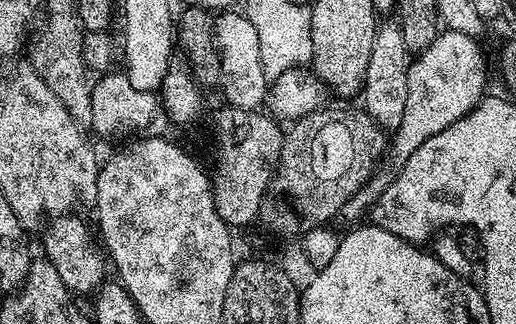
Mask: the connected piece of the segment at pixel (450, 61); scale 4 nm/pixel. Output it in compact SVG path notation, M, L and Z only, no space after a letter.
M445 30L409 62L406 109L402 109L402 121L391 132L390 154L386 159L392 169L403 167L418 145L442 134L447 127L469 115L485 98L484 82L488 79L488 67L484 64L484 51L476 42L473 36L461 31Z

